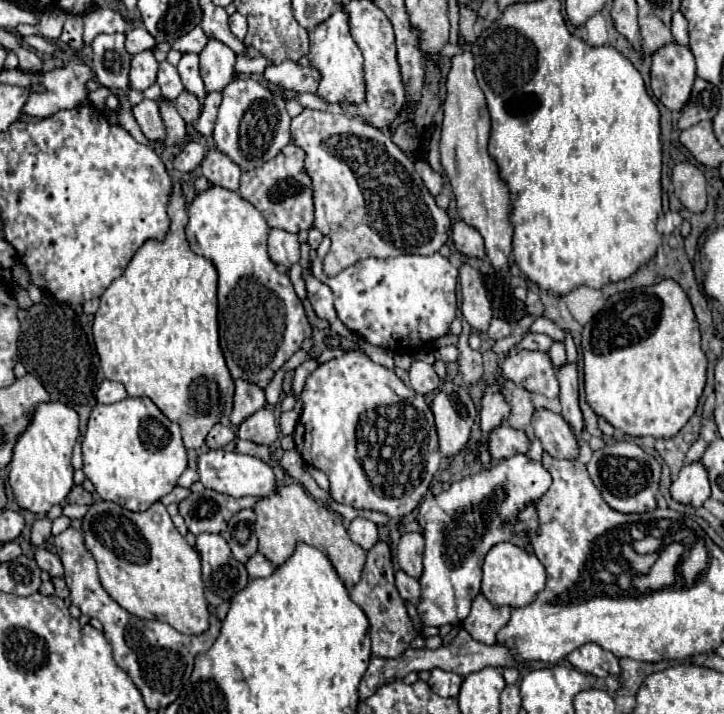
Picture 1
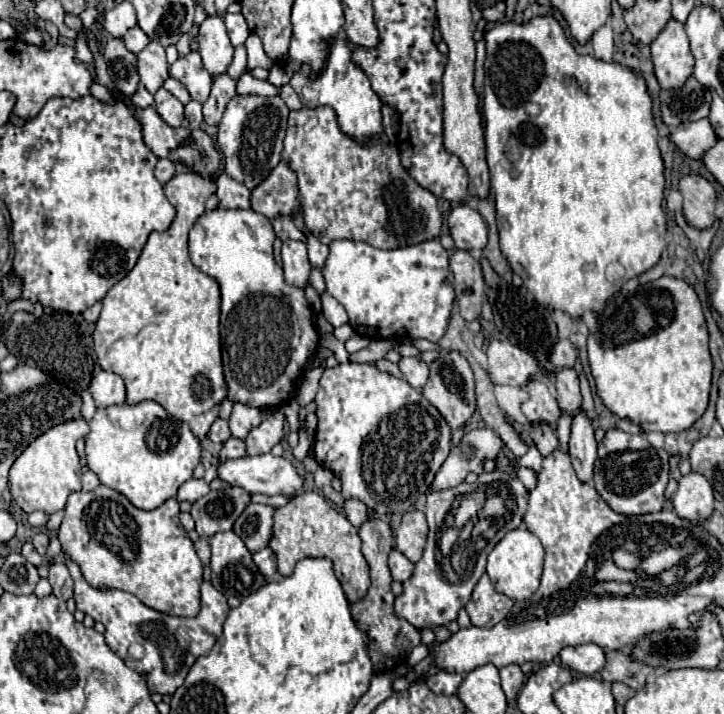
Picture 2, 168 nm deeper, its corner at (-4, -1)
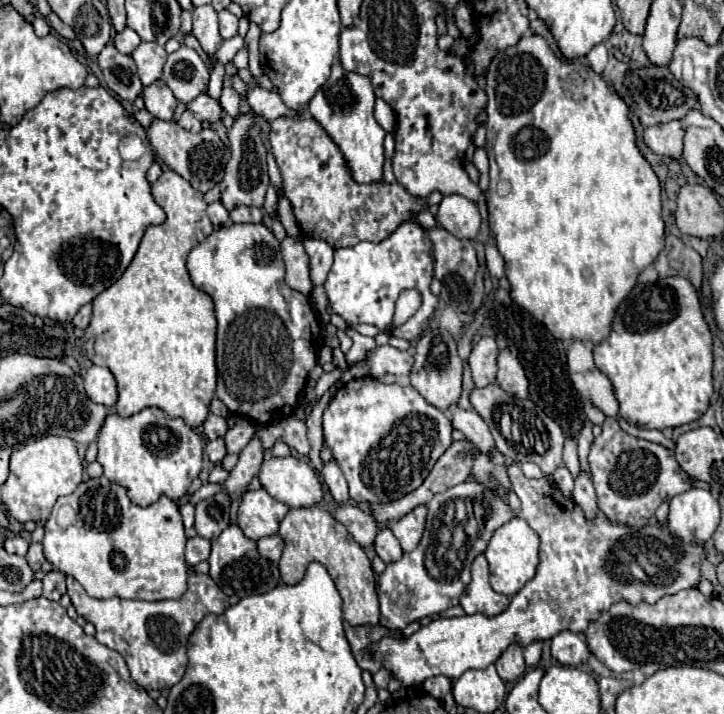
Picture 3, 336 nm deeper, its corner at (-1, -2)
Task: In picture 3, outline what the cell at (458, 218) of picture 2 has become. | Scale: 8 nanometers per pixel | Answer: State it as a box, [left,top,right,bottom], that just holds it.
[436,196,480,240]

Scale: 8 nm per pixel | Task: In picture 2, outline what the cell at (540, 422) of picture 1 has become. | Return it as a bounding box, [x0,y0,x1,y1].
[521,373,559,425]

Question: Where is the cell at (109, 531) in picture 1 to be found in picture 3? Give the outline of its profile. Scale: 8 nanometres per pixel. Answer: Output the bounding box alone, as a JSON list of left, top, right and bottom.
[42,476,190,600]

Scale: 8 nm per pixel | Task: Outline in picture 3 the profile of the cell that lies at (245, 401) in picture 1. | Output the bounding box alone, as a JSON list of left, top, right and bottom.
[224,416,256,454]

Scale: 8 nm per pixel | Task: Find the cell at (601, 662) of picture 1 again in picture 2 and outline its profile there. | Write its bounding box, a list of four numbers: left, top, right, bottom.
[559,643,605,675]

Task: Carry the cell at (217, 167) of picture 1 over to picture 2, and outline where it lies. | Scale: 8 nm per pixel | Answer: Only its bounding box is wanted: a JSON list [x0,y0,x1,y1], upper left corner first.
[217,171,251,209]

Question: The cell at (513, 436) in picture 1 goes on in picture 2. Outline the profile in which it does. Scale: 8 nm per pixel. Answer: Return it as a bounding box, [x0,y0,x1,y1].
[431,427,503,491]

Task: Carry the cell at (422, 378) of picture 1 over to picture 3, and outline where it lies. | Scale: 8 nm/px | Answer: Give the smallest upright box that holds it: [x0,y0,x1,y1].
[366,344,414,376]

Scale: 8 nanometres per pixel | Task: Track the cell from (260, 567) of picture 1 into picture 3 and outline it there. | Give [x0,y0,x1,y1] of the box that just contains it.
[258,534,284,562]

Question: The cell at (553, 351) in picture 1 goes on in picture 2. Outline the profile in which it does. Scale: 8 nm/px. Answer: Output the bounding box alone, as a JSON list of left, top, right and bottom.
[557,369,581,417]

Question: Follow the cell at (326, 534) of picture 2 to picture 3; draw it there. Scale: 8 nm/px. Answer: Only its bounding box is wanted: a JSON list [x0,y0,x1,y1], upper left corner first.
[278,504,380,624]

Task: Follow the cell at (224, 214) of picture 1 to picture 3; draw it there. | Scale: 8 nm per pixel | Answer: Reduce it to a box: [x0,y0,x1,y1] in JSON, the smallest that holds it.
[186,224,320,424]

